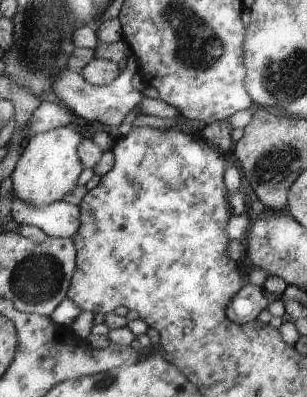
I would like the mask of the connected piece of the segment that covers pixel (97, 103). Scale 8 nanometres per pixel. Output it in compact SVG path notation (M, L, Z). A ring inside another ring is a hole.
M133 55L128 59L128 64L125 69L110 85L92 85L82 77L80 72L66 70L66 72L56 80L56 84L54 84L54 93L67 107L75 112L76 116L82 117L86 121L95 121L103 126L108 126L108 133L110 132L109 136L111 137L112 131L122 124L122 120L128 116L129 112L133 112L137 109L138 104L142 102L142 98L144 98L142 93L136 90L134 84L132 84L132 78L138 74L138 70L140 70L140 60L136 58L136 55Z

